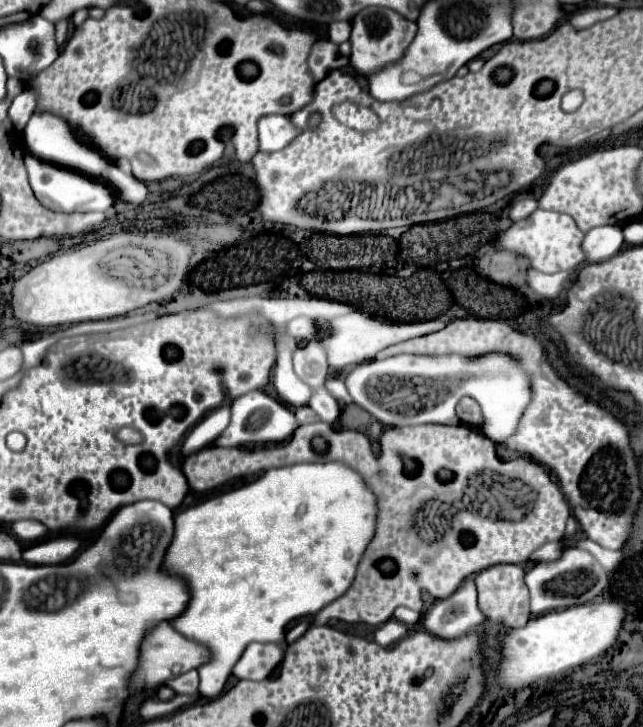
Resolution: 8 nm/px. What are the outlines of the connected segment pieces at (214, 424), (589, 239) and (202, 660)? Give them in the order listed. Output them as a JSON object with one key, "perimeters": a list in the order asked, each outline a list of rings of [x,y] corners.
{"perimeters":[[[[225,404],[225,406],[219,406],[215,412],[209,412],[189,434],[187,438],[183,440],[181,444],[181,454],[183,456],[189,456],[191,452],[197,452],[199,448],[205,448],[205,446],[211,446],[219,434],[227,428],[229,424],[229,418],[231,418],[231,406]]],[[[599,226],[587,232],[583,248],[587,252],[587,262],[601,262],[623,248],[623,226]]],[[[159,624],[153,630],[153,634],[149,634],[147,640],[143,642],[141,666],[131,682],[131,692],[139,692],[139,690],[145,690],[151,686],[161,686],[165,680],[177,678],[189,670],[197,670],[203,664],[207,664],[209,660],[211,660],[211,652],[203,644],[185,638],[183,634],[173,630],[173,626],[169,626],[169,624]]]]}

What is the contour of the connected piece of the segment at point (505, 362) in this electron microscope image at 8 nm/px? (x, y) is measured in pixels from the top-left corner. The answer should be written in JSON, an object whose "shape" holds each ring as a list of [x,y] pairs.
{"shape":[[[489,352],[483,356],[461,356],[461,354],[443,354],[443,356],[419,356],[419,354],[399,354],[385,360],[371,360],[367,364],[355,366],[345,378],[345,386],[355,404],[365,408],[377,422],[387,428],[415,426],[415,424],[459,424],[455,406],[461,398],[469,396],[477,400],[483,412],[481,432],[493,442],[503,444],[519,428],[521,416],[531,404],[531,384],[521,364],[507,352]]]}

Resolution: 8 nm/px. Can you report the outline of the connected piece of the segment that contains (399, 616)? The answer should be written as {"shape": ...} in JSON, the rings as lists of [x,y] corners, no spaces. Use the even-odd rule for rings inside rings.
{"shape":[[[399,606],[399,608],[395,608],[393,618],[395,618],[395,620],[399,620],[399,622],[403,622],[403,624],[413,626],[413,624],[417,624],[417,622],[419,622],[421,614],[419,614],[419,612],[415,612],[415,610],[409,610],[409,608],[405,608],[405,606]]]}

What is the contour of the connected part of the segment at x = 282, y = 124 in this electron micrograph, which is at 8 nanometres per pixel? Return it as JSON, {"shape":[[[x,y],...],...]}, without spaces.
{"shape":[[[263,116],[263,120],[259,120],[259,152],[277,152],[285,148],[297,134],[299,128],[295,128],[287,116]]]}

